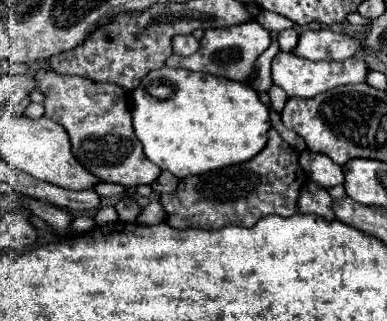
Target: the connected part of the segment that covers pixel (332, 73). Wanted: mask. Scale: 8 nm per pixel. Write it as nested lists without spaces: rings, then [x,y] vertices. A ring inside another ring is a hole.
[[[279,52],[273,58],[273,82],[277,86],[281,86],[287,96],[297,96],[297,98],[311,98],[315,94],[327,92],[335,86],[343,86],[343,84],[359,84],[365,82],[365,76],[369,72],[367,62],[359,60],[359,58],[349,58],[343,62],[331,62],[331,60],[319,60],[319,62],[311,62],[305,58],[299,58],[295,54],[289,52]]]

